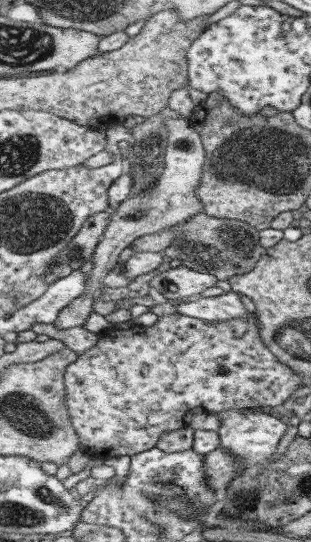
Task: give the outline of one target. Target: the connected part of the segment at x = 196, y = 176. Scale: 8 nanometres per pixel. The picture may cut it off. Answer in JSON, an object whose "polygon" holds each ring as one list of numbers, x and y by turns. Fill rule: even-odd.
{"polygon":[[187,118,165,121,168,129,168,147,165,151,166,165,160,179,149,189,140,193,133,193,118,210,113,213,106,231,103,233,99,246,93,256,93,268,87,273,87,293,80,296,74,304,68,305,60,313,59,320,54,325,58,329,72,329,83,326,88,317,92,315,92,304,96,301,96,293,103,287,106,277,116,266,116,259,122,255,122,251,131,245,134,240,142,236,162,232,172,226,186,222,196,214,204,213,205,207,198,197,197,189,204,177,205,163,207,162,207,151,202,136]]}

